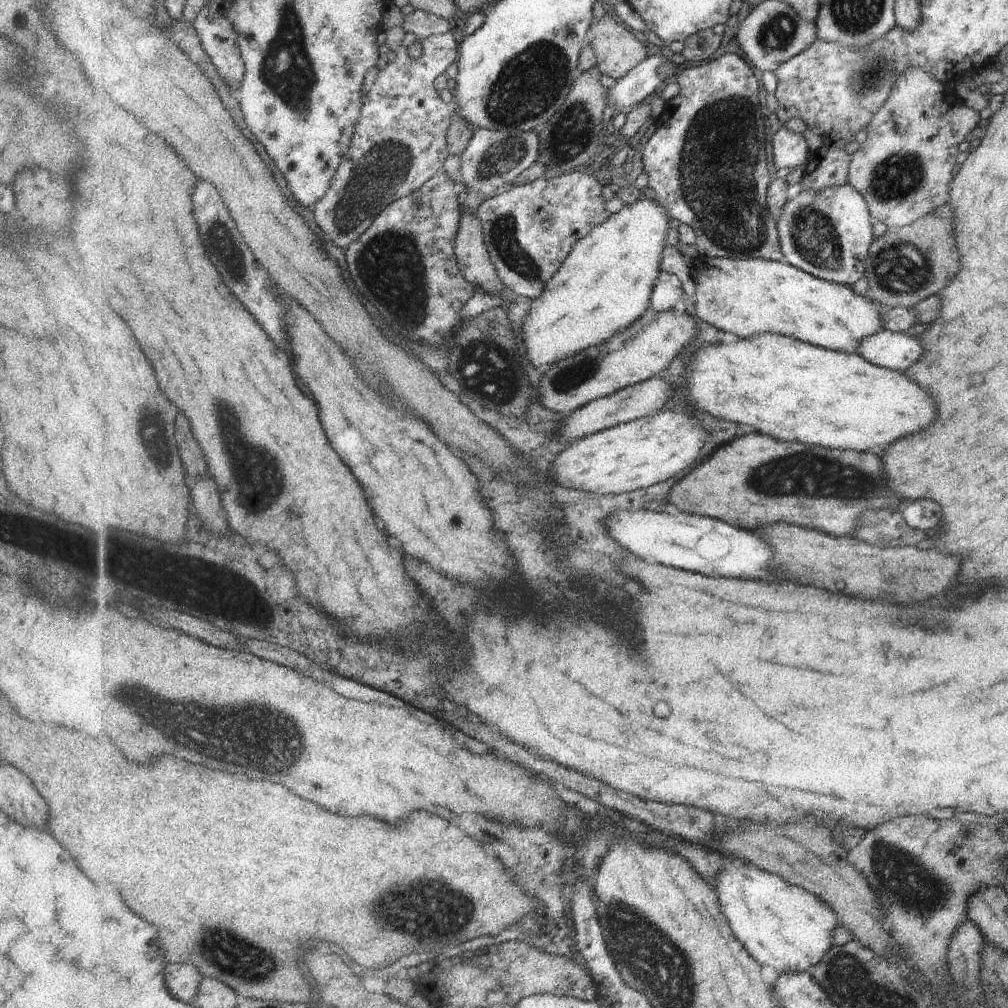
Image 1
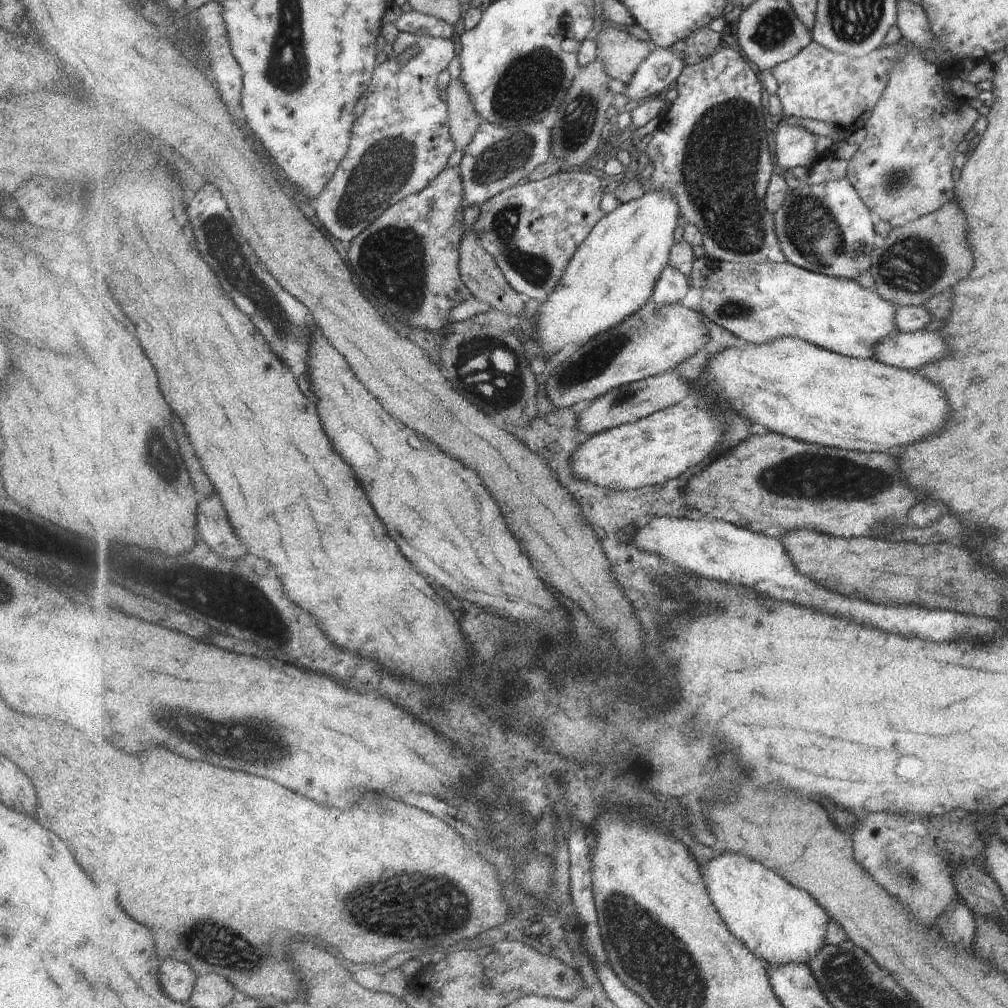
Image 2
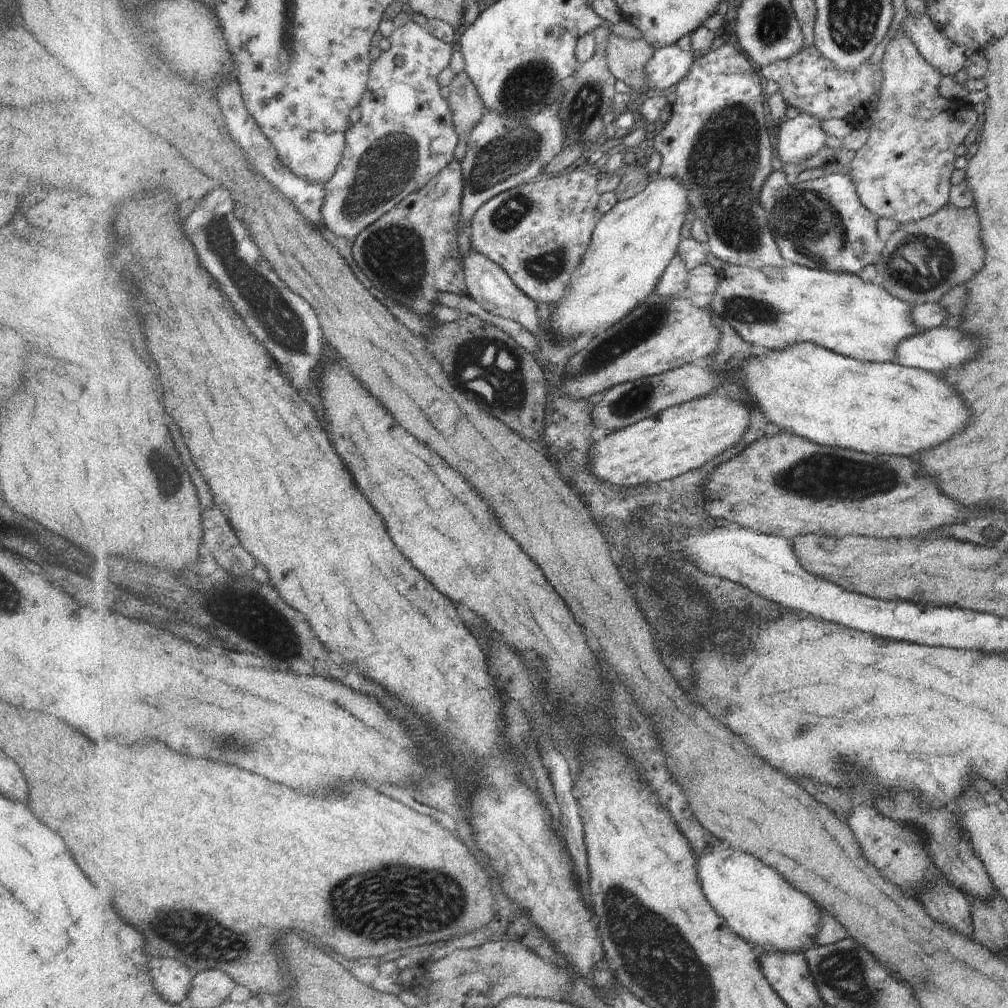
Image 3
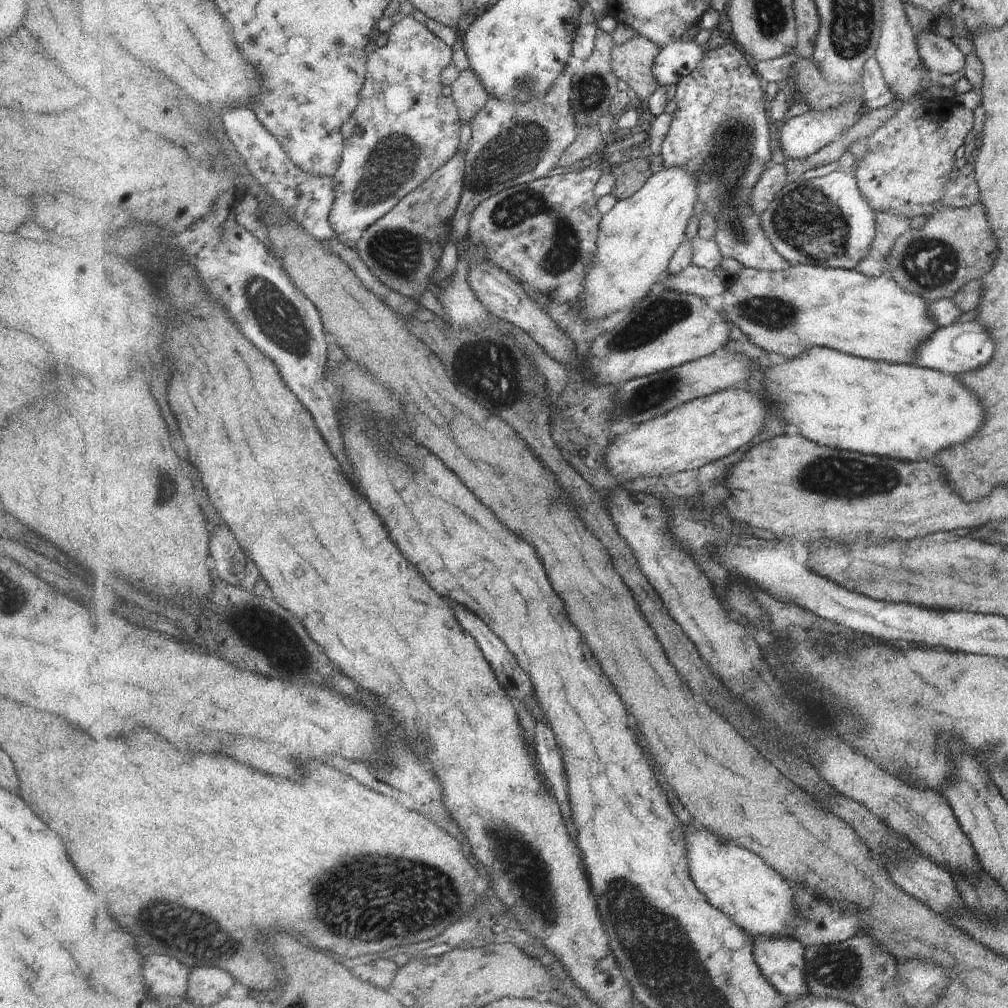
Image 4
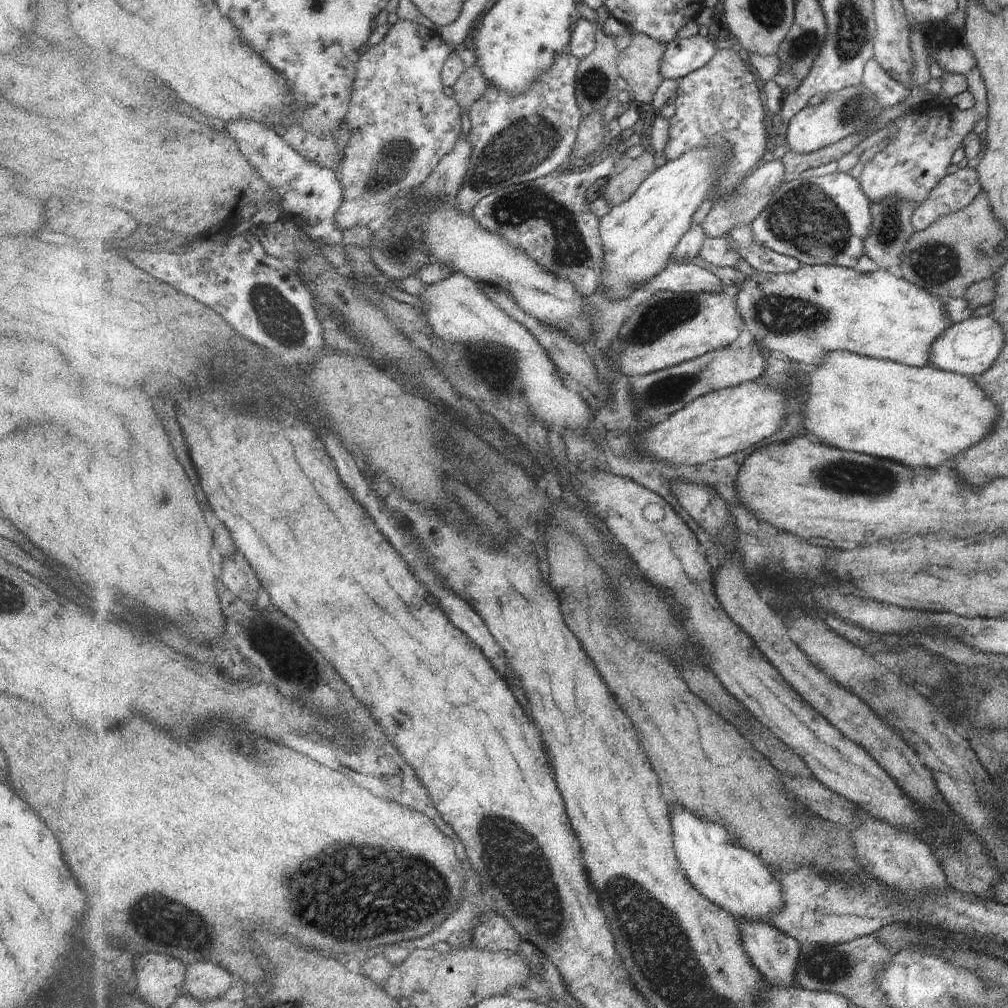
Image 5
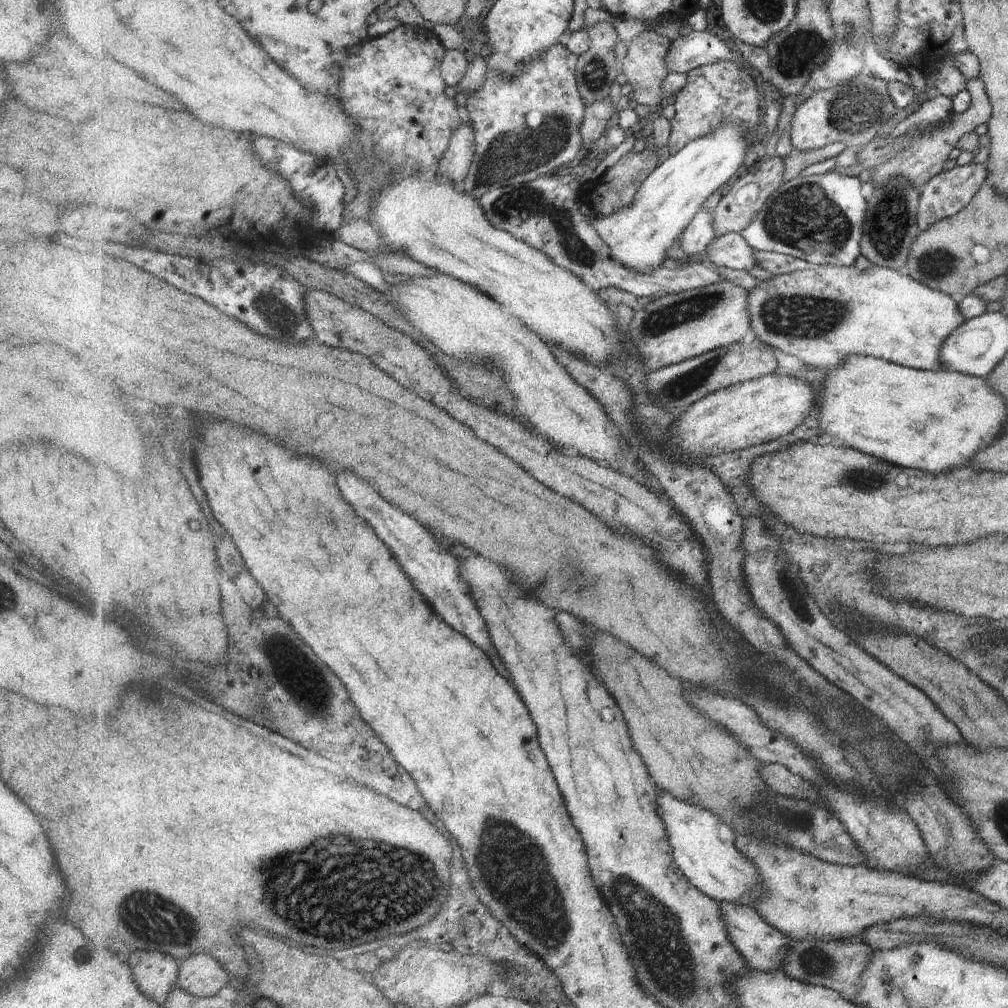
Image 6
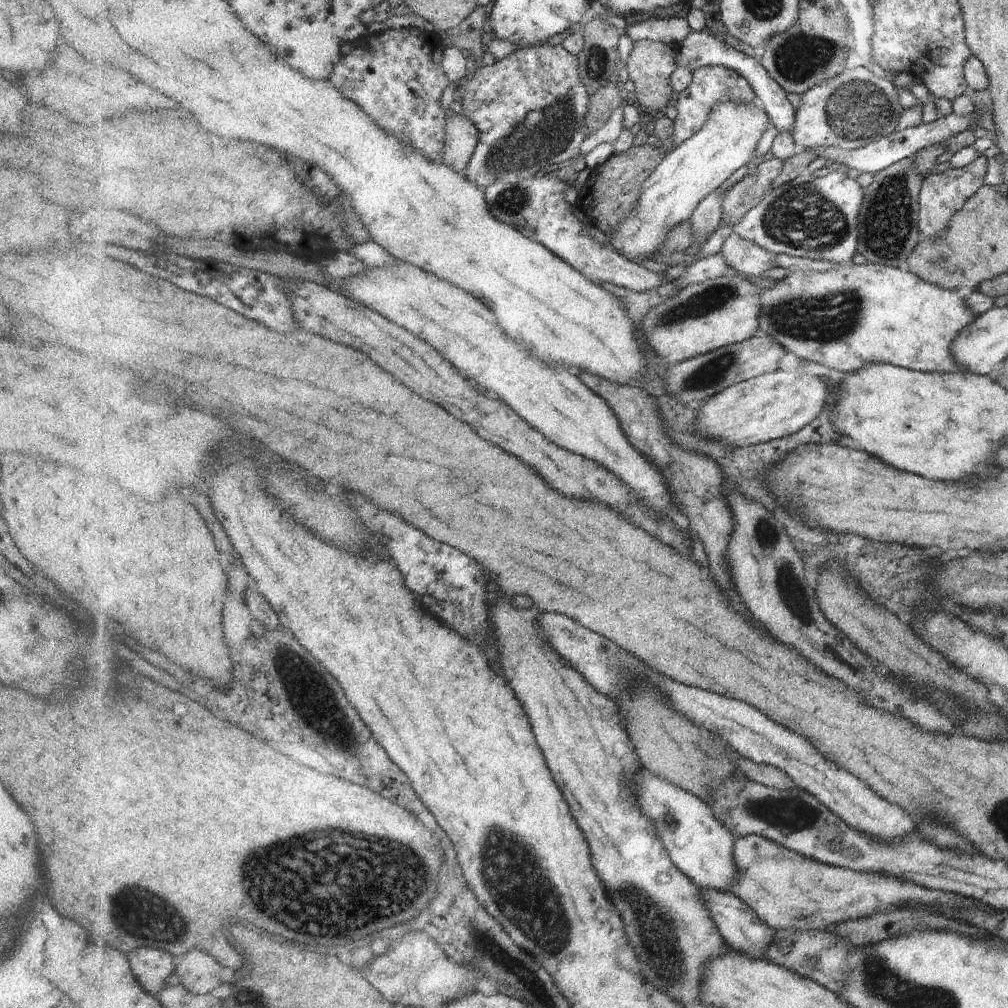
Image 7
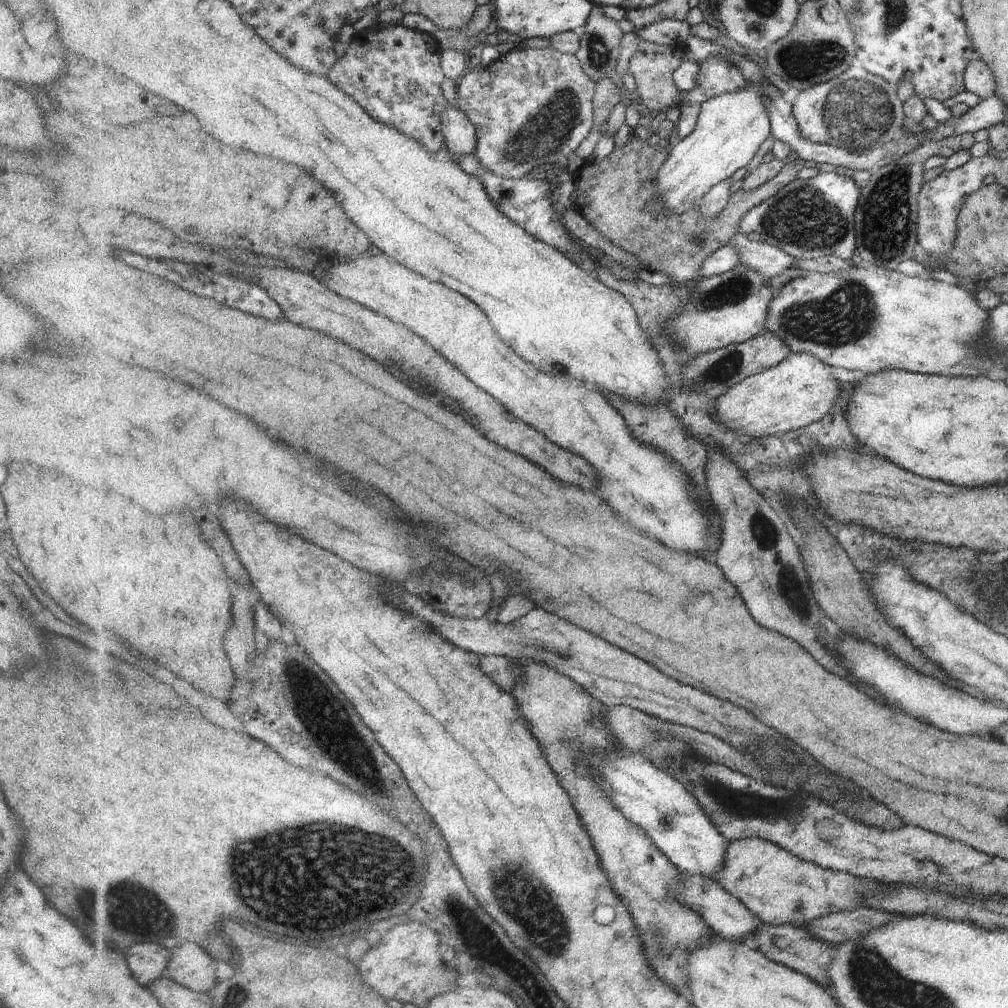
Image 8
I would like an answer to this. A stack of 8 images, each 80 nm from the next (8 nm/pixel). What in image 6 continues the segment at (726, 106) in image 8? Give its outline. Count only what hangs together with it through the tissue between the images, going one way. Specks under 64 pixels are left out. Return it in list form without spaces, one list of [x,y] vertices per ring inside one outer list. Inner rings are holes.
[[[725,122],[713,134],[703,136],[703,138],[695,138],[683,150],[679,150],[677,154],[667,158],[641,186],[633,206],[627,206],[627,209],[615,212],[607,218],[594,216],[592,218],[593,226],[602,240],[611,248],[615,260],[619,260],[623,266],[629,266],[631,270],[640,273],[650,273],[657,270],[663,260],[667,259],[667,252],[673,247],[673,244],[682,237],[683,232],[694,221],[703,204],[707,202],[707,198],[715,190],[729,187],[741,173],[741,167],[744,166],[743,161],[747,157],[751,146],[749,140],[747,140],[749,134],[751,134],[749,126],[739,124],[739,122]]]

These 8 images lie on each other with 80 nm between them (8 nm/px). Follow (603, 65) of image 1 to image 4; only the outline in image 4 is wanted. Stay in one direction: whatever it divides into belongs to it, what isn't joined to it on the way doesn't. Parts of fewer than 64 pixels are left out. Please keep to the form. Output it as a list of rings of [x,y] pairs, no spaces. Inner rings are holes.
[[[642,35],[613,46],[613,69],[629,87],[635,104],[643,106],[660,88],[653,66],[662,47]]]

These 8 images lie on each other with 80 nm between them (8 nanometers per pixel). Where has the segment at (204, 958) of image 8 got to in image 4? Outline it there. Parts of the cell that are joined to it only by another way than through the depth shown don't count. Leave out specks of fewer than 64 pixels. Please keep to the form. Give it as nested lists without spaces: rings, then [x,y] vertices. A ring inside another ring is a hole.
[[[190,968],[188,1000],[197,1006],[208,1006],[224,1000],[237,981],[221,968]]]

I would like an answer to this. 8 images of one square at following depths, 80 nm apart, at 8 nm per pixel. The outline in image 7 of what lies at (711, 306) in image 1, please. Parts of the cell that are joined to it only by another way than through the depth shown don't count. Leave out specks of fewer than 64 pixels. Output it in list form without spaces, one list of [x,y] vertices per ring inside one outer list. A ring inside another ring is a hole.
[[[868,262],[861,266],[856,266],[851,263],[836,266],[832,270],[829,270],[829,272],[797,271],[777,281],[771,288],[765,289],[762,294],[762,300],[763,310],[758,322],[762,334],[773,336],[788,352],[795,354],[805,361],[808,360],[813,361],[813,363],[826,365],[828,368],[846,374],[861,370],[865,366],[873,366],[873,364],[887,364],[927,373],[957,373],[967,371],[967,368],[961,368],[957,362],[953,362],[953,358],[951,358],[951,342],[953,342],[953,338],[965,326],[969,326],[975,320],[976,315],[967,308],[964,302],[964,294],[954,289],[942,288],[939,284],[924,282],[915,274],[903,272],[894,267]]]

